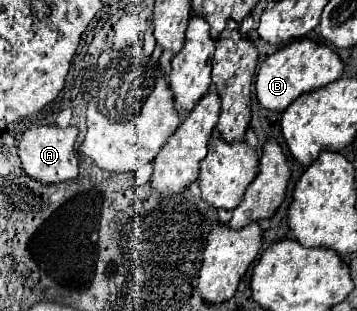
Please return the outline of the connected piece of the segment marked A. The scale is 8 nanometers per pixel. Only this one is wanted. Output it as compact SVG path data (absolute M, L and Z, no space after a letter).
M43 125L43 127L33 127L29 131L23 133L21 141L19 141L19 159L21 159L21 167L23 171L43 183L43 185L51 185L51 183L63 183L63 181L73 181L79 173L79 161L77 161L77 153L73 149L75 139L77 139L77 127L57 127L57 125Z

